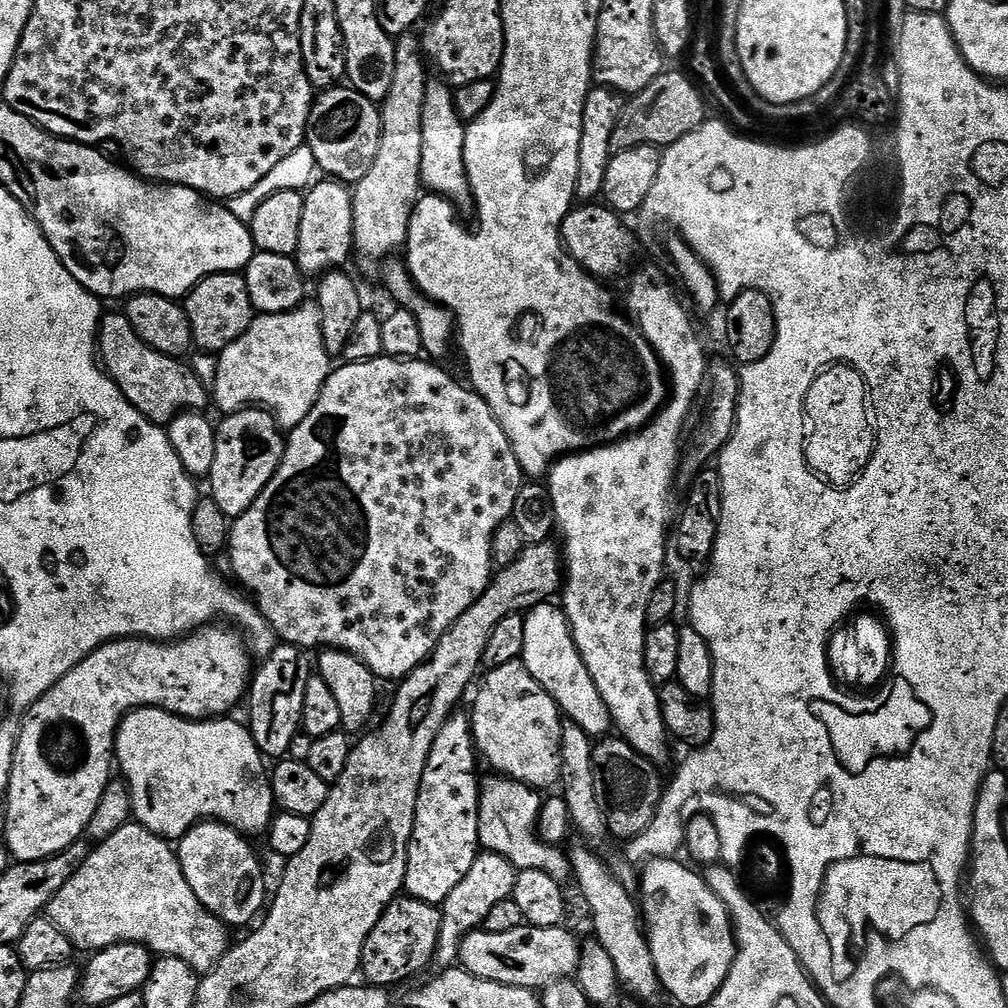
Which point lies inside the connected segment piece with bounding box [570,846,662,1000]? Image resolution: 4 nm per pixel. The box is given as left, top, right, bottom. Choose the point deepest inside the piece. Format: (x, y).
(616, 918)

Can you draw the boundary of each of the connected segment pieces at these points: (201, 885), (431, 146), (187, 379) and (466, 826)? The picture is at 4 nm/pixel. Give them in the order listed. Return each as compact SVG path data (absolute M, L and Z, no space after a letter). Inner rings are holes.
M201 822L193 824L192 829L178 841L182 874L186 874L190 890L198 894L198 902L202 902L206 910L233 929L243 924L251 925L266 908L264 872L260 869L259 858L244 840L247 839L228 824Z
M429 83L425 90L422 107L422 164L421 185L429 193L443 196L457 209L472 208L474 204L471 183L467 178L463 162L463 142L465 121L461 120L456 109L453 89L447 83Z
M119 311L112 312L103 317L98 329L98 356L102 367L112 381L122 390L122 394L143 414L147 420L154 424L166 426L180 412L191 412L203 409L204 403L209 403L210 392L205 384L199 380L191 367L183 359L167 356L142 342L138 334L130 326L130 322Z
M457 710L448 717L448 721L438 730L434 746L426 758L426 770L422 774L422 786L418 790L418 806L414 814L414 830L408 843L408 861L403 891L427 904L443 905L444 900L470 874L476 857L481 851L478 838L478 810L480 809L481 777L476 777L478 753L476 742L472 739L472 722L467 711Z

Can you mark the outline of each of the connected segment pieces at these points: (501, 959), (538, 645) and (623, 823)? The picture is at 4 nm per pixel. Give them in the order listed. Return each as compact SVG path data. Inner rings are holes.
M523 924L518 926L518 930L506 930L503 934L477 930L462 942L459 963L470 974L483 980L543 990L556 980L571 977L580 964L581 941L576 940L575 934L566 929L564 926L543 928Z
M552 602L535 604L524 616L526 626L526 642L524 643L523 661L526 670L544 687L546 694L554 698L561 713L571 723L582 726L582 730L593 738L600 738L610 728L610 717L607 706L602 702L594 682L590 678L590 670L582 662L578 648L572 640L572 631L568 620L559 607Z
M600 738L592 745L592 765L594 766L594 794L598 794L598 806L602 806L602 814L606 818L611 835L621 836L624 842L633 840L638 834L642 834L650 826L650 822L656 817L656 808L660 804L662 795L662 783L657 765L651 764L644 756L639 756L636 751L623 740L608 740Z

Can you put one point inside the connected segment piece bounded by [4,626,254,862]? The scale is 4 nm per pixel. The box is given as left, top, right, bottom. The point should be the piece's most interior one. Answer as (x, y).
(64, 757)

